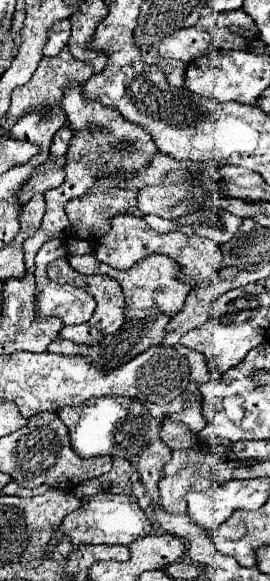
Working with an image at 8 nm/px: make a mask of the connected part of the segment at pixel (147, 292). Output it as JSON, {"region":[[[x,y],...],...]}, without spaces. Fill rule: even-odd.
{"region":[[[89,253],[89,255],[73,255],[73,257],[69,257],[69,263],[71,263],[71,267],[75,271],[85,273],[85,275],[113,277],[123,289],[123,297],[125,297],[123,313],[125,313],[127,319],[149,319],[153,315],[175,317],[181,311],[187,293],[191,291],[191,285],[187,285],[185,281],[179,281],[179,277],[175,275],[179,271],[179,267],[175,267],[175,263],[165,255],[149,255],[147,259],[143,259],[141,263],[137,263],[129,271],[119,271],[119,269],[113,269],[113,267],[109,267],[105,263],[99,263],[93,253]]]}

